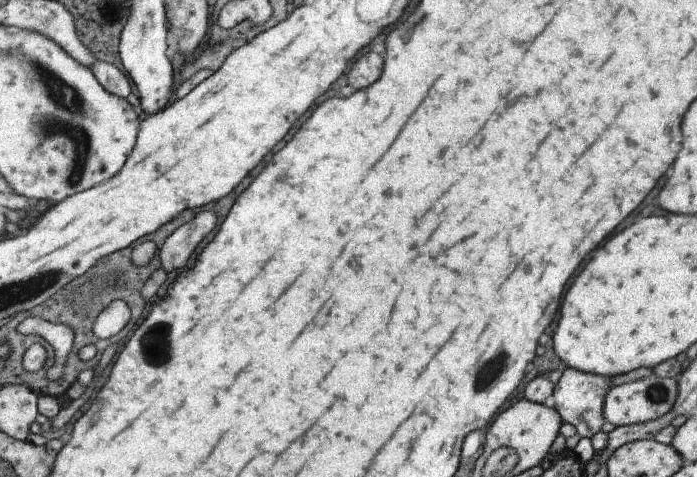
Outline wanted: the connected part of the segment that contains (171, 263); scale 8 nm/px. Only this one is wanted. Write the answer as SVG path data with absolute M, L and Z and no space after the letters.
M200 212L190 224L180 226L172 236L169 236L159 250L161 267L166 272L178 270L198 248L198 244L216 228L216 216L212 212Z

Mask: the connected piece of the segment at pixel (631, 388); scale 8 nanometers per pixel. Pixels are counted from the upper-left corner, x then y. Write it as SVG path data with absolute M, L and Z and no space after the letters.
M654 372L650 376L634 380L634 382L613 386L605 396L604 418L616 427L655 421L672 410L678 391L677 379L660 378Z

